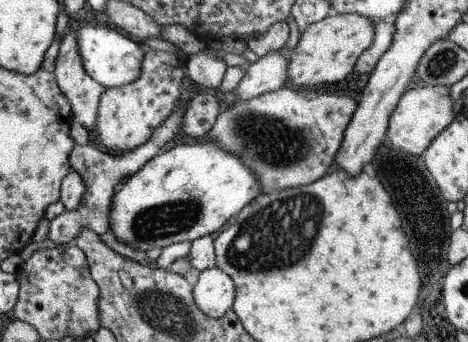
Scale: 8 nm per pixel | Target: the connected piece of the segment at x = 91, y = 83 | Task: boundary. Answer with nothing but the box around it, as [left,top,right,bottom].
[54,30,106,132]

